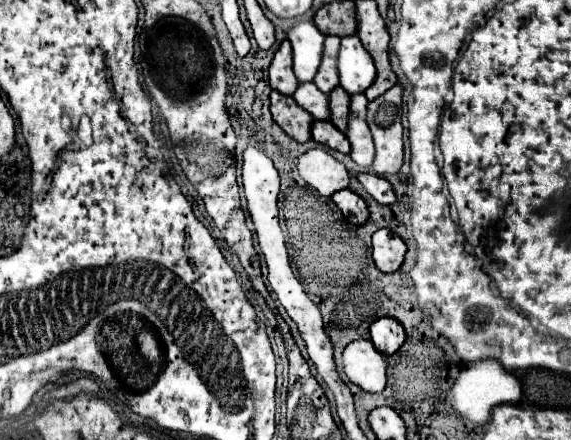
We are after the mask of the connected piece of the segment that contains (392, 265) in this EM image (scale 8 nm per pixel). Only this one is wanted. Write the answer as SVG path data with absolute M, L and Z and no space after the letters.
M381 228L373 234L373 260L381 272L395 272L401 266L405 252L405 242L389 228Z

